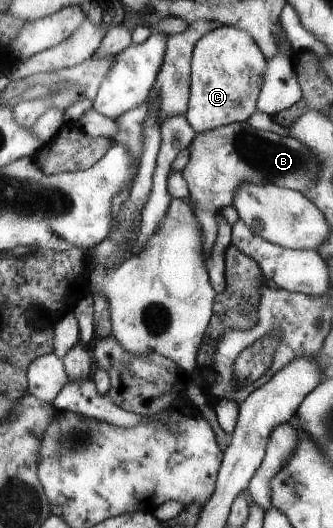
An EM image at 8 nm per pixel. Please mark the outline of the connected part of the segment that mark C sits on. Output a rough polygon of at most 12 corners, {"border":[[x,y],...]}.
{"border":[[220,26],[191,53],[184,115],[195,133],[246,122],[267,59]]}

